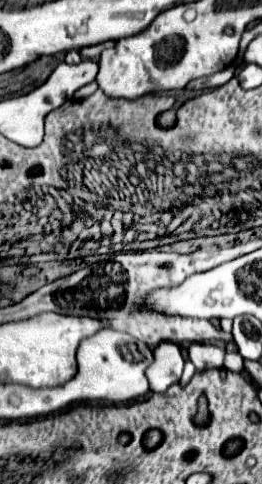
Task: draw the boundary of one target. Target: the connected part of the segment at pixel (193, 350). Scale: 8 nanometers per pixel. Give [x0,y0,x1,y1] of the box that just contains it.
[189,343,225,371]

